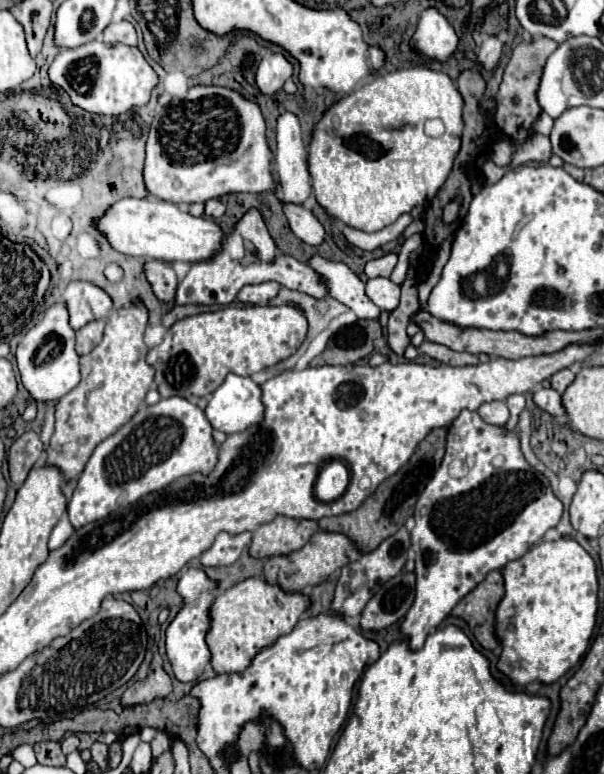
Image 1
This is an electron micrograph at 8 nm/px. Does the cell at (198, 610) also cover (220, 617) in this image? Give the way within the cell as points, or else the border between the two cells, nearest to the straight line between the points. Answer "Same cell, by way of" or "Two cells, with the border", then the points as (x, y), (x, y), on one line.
Two cells, with the border (210, 665), (211, 652), (209, 651), (209, 646), (206, 642), (206, 636), (207, 633), (211, 630), (210, 610), (220, 592)

